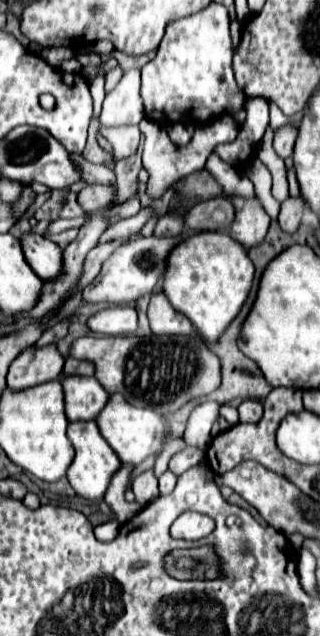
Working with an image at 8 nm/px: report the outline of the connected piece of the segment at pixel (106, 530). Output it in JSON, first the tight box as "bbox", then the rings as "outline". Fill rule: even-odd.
{"bbox":[95,520,119,542],"outline":[[[109,520],[109,522],[99,524],[99,526],[95,528],[95,536],[97,536],[97,540],[101,540],[101,542],[111,542],[111,540],[117,536],[117,532],[119,532],[119,522],[117,522],[117,520]]]}

